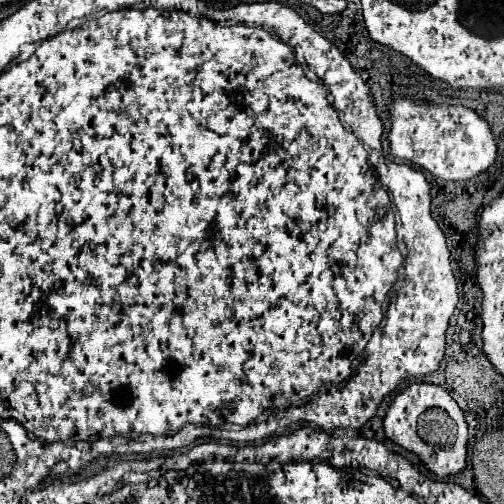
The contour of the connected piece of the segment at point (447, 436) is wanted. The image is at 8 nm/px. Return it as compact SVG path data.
M410 384L392 400L384 416L384 432L394 444L414 452L420 462L438 478L456 476L466 470L468 426L464 412L442 386Z

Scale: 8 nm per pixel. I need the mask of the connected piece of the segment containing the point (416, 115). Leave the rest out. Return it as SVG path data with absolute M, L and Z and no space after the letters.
M410 98L390 104L390 154L442 180L470 180L496 160L496 142L486 120L464 106L430 106Z

